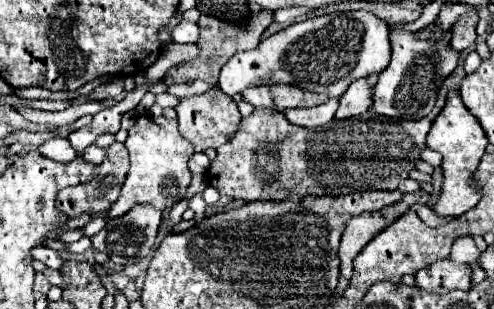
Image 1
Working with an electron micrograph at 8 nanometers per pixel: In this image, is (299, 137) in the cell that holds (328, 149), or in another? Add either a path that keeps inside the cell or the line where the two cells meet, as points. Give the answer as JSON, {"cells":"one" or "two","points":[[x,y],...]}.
{"cells":"one","points":[[315,138]]}

